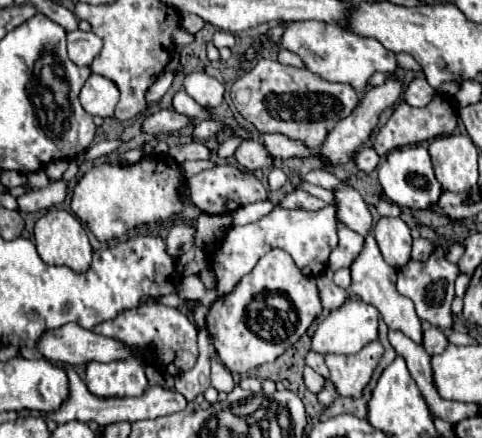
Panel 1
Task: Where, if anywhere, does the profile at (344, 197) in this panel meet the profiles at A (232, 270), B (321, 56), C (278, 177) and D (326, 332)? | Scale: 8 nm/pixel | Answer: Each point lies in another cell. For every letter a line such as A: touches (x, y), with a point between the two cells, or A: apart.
A: touches (335, 212)
B: apart
C: apart
D: apart

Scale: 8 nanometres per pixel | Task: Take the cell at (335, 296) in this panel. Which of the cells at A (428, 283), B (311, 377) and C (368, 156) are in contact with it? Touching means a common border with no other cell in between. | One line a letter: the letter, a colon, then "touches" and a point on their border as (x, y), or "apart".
A: apart
B: apart
C: apart

